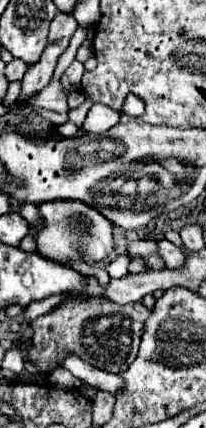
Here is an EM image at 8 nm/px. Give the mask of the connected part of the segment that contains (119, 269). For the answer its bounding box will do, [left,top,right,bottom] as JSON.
[105,256,129,278]

